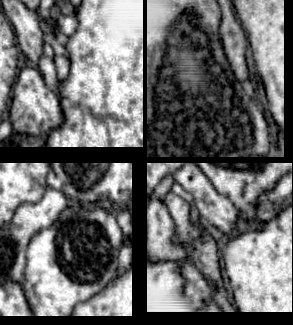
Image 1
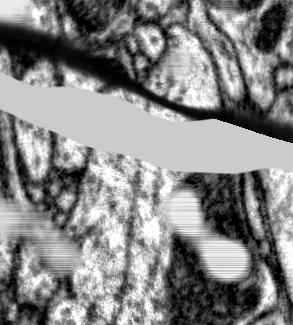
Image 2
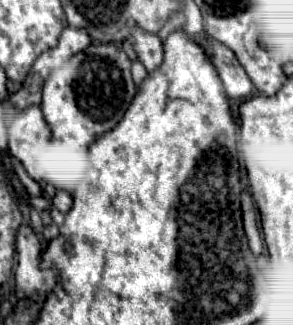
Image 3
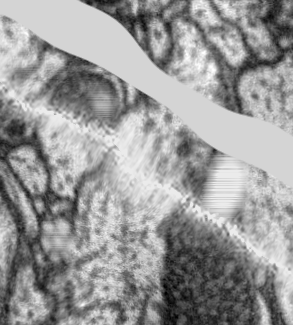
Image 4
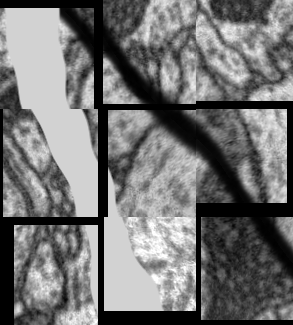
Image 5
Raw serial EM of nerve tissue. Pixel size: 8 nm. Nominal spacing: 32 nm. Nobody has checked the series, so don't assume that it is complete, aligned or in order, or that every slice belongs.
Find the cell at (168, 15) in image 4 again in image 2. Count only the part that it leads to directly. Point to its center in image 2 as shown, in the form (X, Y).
(177, 15)

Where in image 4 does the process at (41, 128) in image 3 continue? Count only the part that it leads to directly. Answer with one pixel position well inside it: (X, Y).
(25, 161)

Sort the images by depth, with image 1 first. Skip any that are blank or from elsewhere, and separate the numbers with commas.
1, 5, 4, 2, 3

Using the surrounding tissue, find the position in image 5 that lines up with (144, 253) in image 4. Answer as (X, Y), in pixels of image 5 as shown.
(187, 215)

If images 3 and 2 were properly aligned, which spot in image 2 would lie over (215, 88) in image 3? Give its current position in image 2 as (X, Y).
(215, 81)

